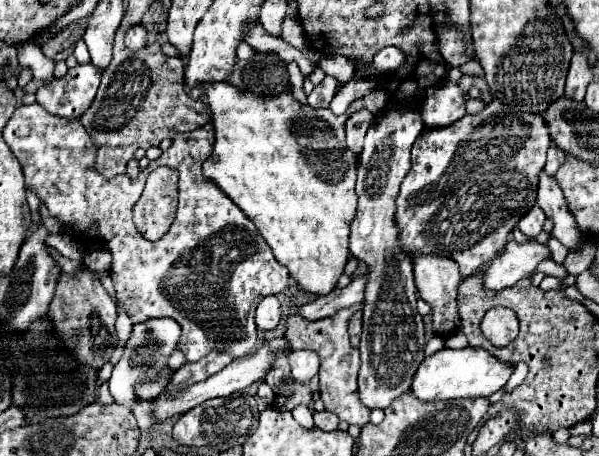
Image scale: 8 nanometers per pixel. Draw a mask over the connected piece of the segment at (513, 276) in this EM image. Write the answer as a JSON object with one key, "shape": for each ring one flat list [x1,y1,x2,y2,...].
{"shape":[[528,240,526,244,508,242,502,254,486,268,484,286,490,290,514,286,518,280,528,278,532,272,536,272,538,264,544,260,552,260,552,252,546,244,540,244,536,240]]}

